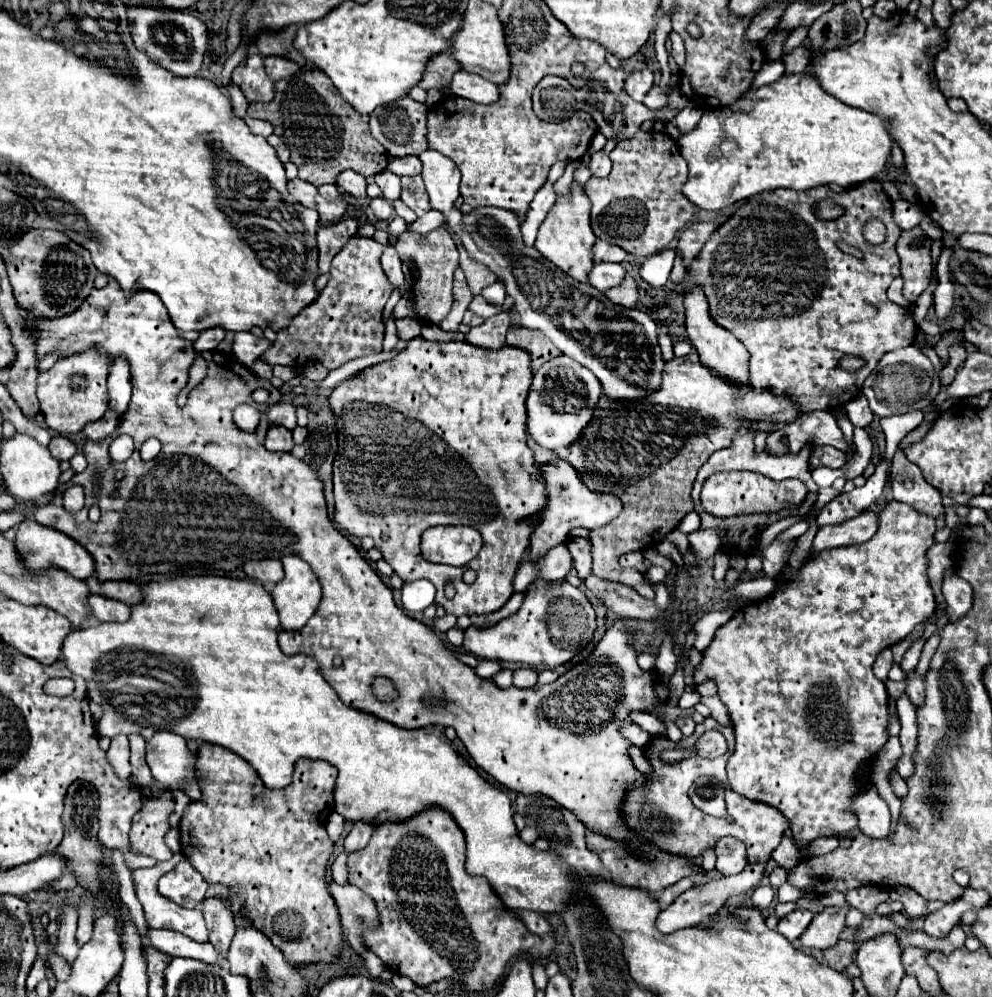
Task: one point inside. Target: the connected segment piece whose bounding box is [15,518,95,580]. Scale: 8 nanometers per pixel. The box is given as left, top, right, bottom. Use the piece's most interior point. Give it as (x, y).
(41, 548)

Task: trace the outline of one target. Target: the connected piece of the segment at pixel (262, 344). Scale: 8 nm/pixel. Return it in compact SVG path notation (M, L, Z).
M237 332L235 340L233 340L233 356L245 364L247 368L253 366L253 362L261 356L261 352L265 352L265 348L269 348L271 342L267 338L257 338L251 332Z

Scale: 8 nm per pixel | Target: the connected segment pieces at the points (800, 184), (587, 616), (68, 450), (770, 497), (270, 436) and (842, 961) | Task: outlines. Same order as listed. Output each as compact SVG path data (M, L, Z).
M809 72L781 76L773 84L749 90L739 104L741 110L737 112L729 106L705 108L699 124L677 138L679 152L689 164L689 176L681 194L701 210L721 210L739 200L777 188L809 190L831 182L849 188L875 178L889 160L893 140L887 130L887 120L843 104L827 94Z
M535 580L529 586L527 596L515 614L491 628L467 628L463 648L487 660L557 668L559 664L569 662L577 652L581 652L581 648L587 646L587 642L593 638L595 628L595 610L579 588L567 582Z
M55 436L49 442L49 452L59 462L61 460L71 460L71 456L77 454L77 446L69 438L65 438L65 436Z
M719 472L709 482L703 484L701 490L701 504L705 512L719 516L719 518L731 518L741 514L773 514L783 508L799 506L807 496L805 484L801 480L783 480L783 482L771 482L769 478L753 472Z
M271 426L265 436L265 448L273 452L291 452L293 450L293 436L291 430L281 426Z
M839 940L833 948L825 948L823 950L823 958L833 970L843 972L855 958L855 942Z

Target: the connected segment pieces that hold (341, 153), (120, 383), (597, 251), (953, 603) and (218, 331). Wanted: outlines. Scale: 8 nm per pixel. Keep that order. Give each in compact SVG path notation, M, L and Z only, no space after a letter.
M299 74L299 78L289 78L289 86L277 90L273 102L249 104L247 114L273 124L275 134L281 136L291 150L291 162L299 168L299 178L313 186L333 184L335 176L347 168L361 176L373 176L387 168L387 152L373 140L369 116L351 108L325 74L313 78Z
M125 356L113 358L107 386L109 386L109 406L121 416L131 400L131 372Z
M595 240L593 244L593 262L615 262L621 264L625 260L627 252L621 252L615 244L609 244L605 240Z
M953 570L945 572L943 596L945 596L945 602L947 602L947 612L949 612L951 622L965 616L967 610L971 608L971 604L973 604L971 586L963 578L959 578Z
M211 328L211 330L201 332L201 336L193 342L193 348L195 348L197 354L201 354L201 352L215 352L223 338L225 338L225 330L223 328Z

